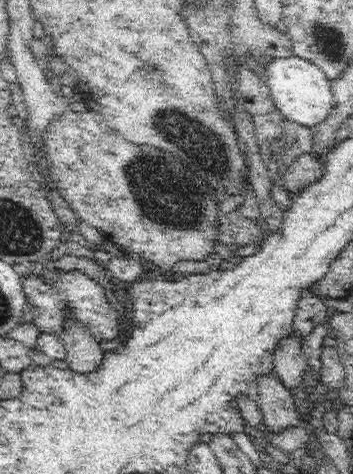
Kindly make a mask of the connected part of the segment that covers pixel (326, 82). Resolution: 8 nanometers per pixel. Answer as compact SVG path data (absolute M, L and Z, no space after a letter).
M297 54L268 63L267 82L273 100L289 121L309 128L323 123L334 109L333 86L325 70Z

